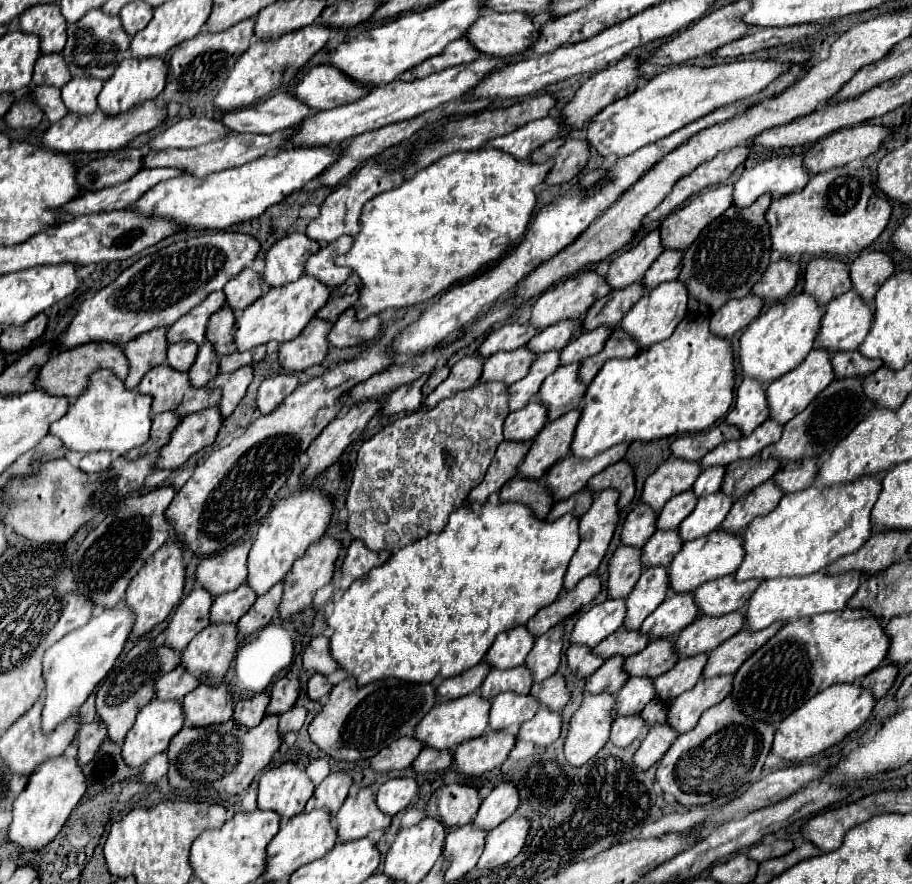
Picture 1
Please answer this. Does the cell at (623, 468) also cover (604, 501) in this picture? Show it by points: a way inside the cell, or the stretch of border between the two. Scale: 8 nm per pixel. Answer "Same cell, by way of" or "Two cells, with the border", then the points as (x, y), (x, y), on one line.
Two cells, with the border (594, 495), (597, 495), (599, 492), (602, 492), (607, 488), (614, 488), (615, 490), (618, 490), (620, 492), (618, 507), (621, 509)

